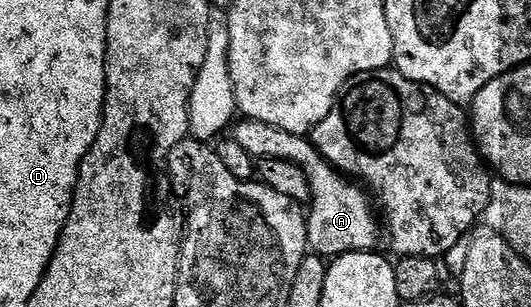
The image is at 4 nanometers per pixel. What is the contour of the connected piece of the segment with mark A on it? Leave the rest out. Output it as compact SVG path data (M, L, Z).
M246 119L236 120L234 131L233 140L241 143L241 147L245 147L245 151L249 151L256 162L265 159L288 161L303 172L305 179L309 179L311 199L307 218L307 244L314 256L334 259L347 253L369 253L378 246L375 244L379 241L379 233L381 237L381 221L368 190L347 174L334 169L310 139L281 131L281 127L269 127L269 123Z

